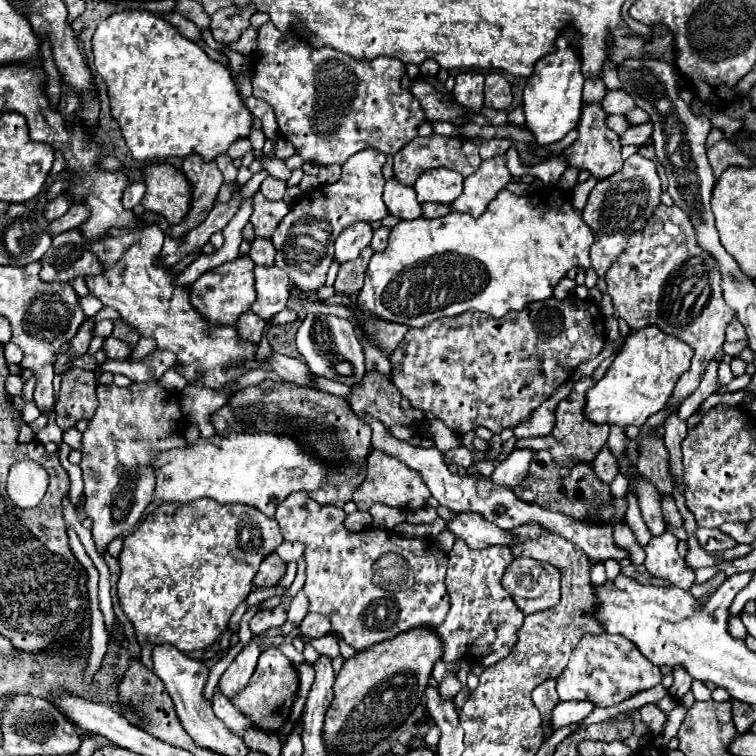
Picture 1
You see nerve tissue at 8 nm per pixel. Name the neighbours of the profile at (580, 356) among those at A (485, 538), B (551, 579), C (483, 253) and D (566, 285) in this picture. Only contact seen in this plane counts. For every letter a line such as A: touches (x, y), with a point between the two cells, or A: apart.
A: apart
B: apart
C: touches (481, 311)
D: touches (562, 298)

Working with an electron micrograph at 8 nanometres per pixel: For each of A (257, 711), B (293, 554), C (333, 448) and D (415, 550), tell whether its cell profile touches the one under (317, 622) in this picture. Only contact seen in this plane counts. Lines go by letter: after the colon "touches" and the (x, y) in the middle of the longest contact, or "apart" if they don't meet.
A: apart
B: apart
C: apart
D: touches (323, 615)

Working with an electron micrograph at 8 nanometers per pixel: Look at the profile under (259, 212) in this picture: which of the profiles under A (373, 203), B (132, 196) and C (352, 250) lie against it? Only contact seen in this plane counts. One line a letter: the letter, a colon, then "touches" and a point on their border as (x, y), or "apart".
A: touches (278, 223)
B: apart
C: apart

